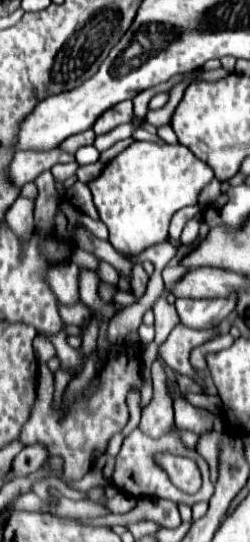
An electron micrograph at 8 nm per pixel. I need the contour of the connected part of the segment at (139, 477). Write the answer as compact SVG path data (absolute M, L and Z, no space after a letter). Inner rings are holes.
M133 430L123 446L121 446L121 452L117 456L117 464L115 464L115 474L113 474L113 482L119 490L127 492L127 494L133 494L133 496L157 496L157 498L167 498L175 504L187 504L187 506L193 506L195 502L201 502L201 500L209 500L211 494L213 494L213 482L209 480L209 466L205 462L205 458L197 452L191 452L191 450L185 450L185 446L181 446L181 440L179 436L173 432L173 434L165 434L163 438L159 440L153 440L145 434L141 434L141 430ZM156 453L171 453L177 456L187 456L195 462L201 462L201 476L203 476L203 486L197 494L185 494L181 492L179 488L175 488L171 484L171 480L167 473L157 464L155 464L154 456ZM127 480L131 480L133 484L127 484Z

